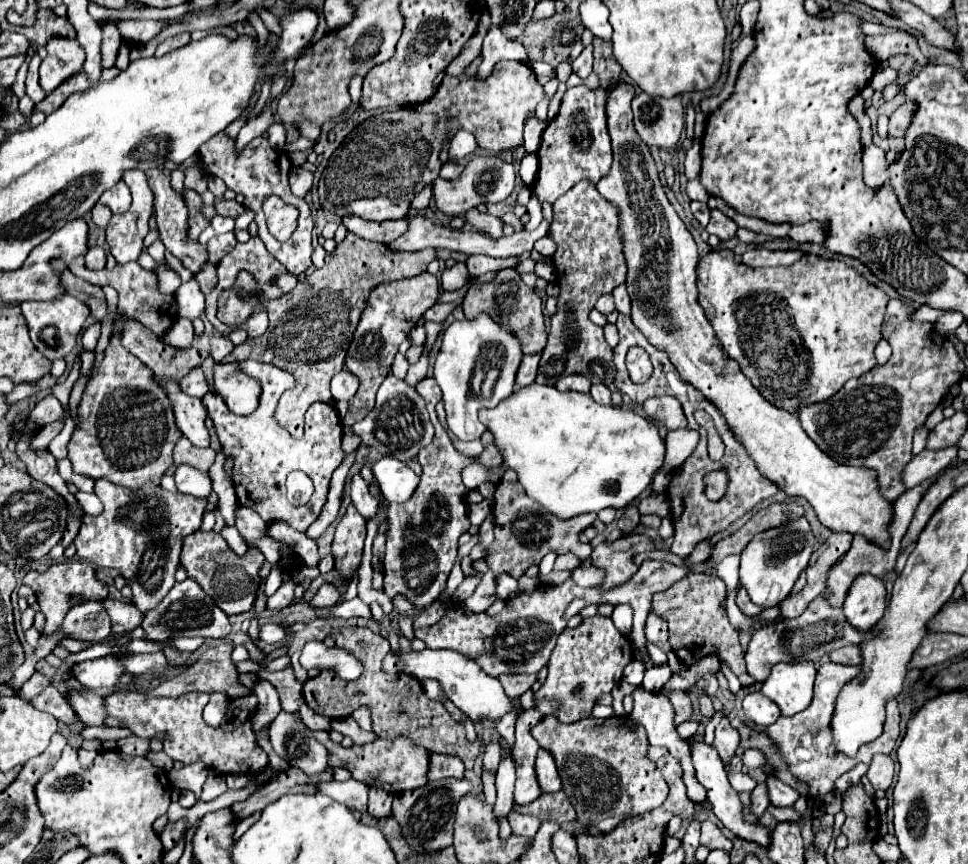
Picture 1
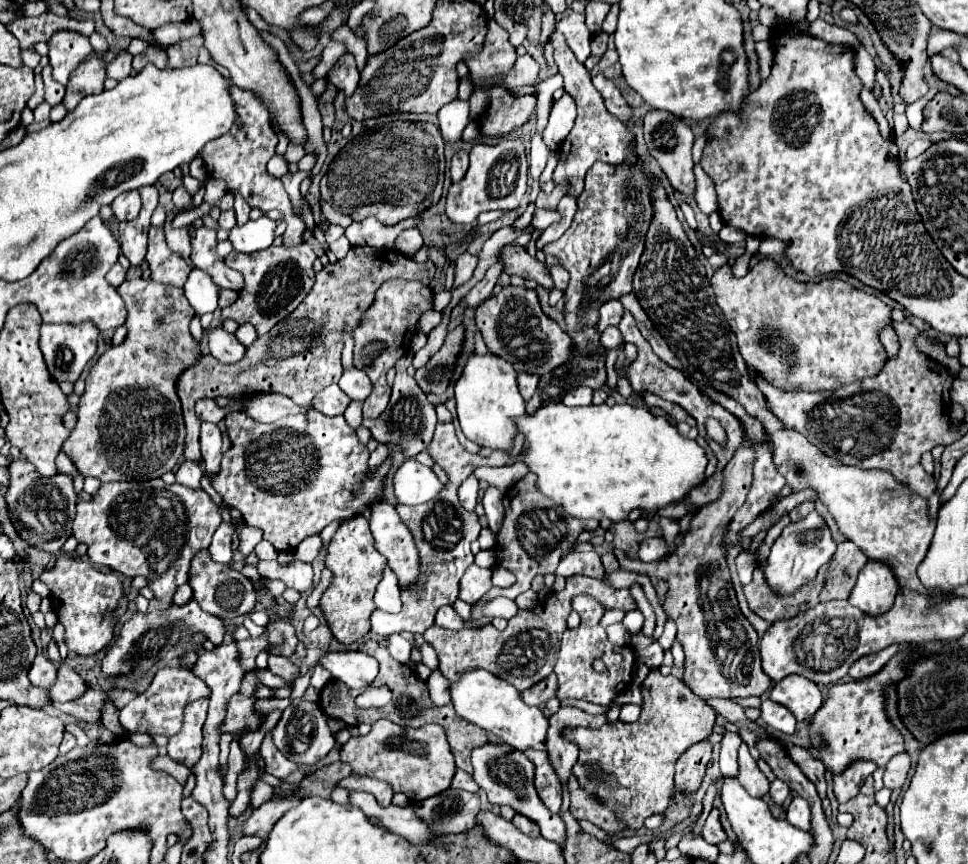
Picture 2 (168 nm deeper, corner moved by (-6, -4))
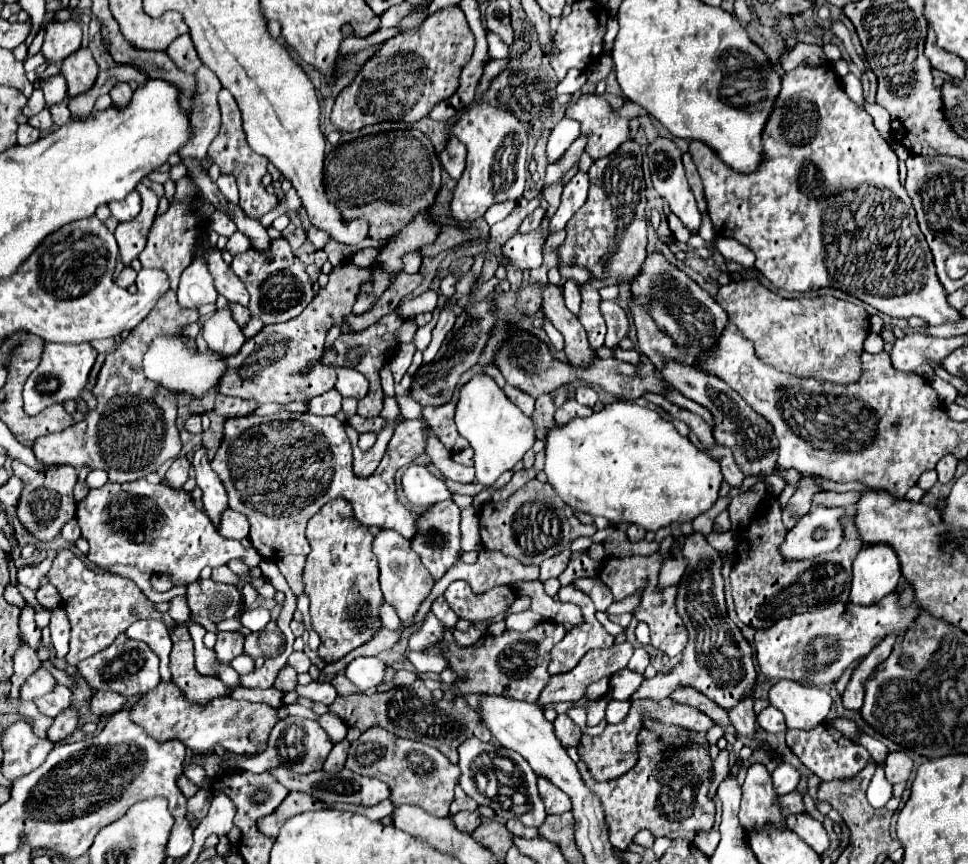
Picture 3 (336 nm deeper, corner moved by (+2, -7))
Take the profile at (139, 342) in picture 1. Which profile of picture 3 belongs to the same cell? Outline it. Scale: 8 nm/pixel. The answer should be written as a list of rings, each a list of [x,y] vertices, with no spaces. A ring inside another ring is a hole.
[[[343,262],[339,266],[333,266],[329,272],[329,282],[325,288],[321,288],[315,298],[309,302],[309,306],[295,316],[289,322],[283,324],[271,324],[263,326],[261,332],[257,332],[253,338],[245,340],[243,348],[235,354],[225,358],[227,370],[219,380],[217,392],[223,396],[237,396],[243,400],[255,400],[259,406],[267,402],[277,404],[291,404],[297,400],[311,400],[335,386],[335,370],[331,366],[325,366],[319,358],[323,356],[323,340],[329,328],[333,326],[349,326],[353,330],[363,330],[371,324],[375,324],[385,314],[391,314],[401,302],[403,296],[411,294],[421,282],[423,274],[407,274],[399,272],[393,276],[387,290],[379,296],[375,306],[367,310],[365,314],[353,314],[351,308],[357,300],[357,294],[361,290],[361,284],[367,282],[373,276],[373,266],[361,268],[353,262]]]

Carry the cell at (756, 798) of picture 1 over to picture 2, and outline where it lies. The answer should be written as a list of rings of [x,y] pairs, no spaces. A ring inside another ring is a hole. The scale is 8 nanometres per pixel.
[[[775,779],[773,783],[771,783],[771,789],[769,789],[769,795],[773,797],[773,801],[777,803],[777,805],[781,805],[787,797],[789,797],[789,783],[785,783],[785,781],[781,781],[781,779]]]

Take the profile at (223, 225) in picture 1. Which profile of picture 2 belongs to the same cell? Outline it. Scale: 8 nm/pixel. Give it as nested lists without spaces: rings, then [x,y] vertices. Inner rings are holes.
[[[231,191],[233,193],[233,197],[235,197],[235,215],[237,215],[237,221],[239,221],[239,225],[243,225],[243,223],[247,223],[249,221],[249,211],[251,211],[251,207],[249,207],[249,203],[243,199],[243,195],[239,195],[239,191]]]

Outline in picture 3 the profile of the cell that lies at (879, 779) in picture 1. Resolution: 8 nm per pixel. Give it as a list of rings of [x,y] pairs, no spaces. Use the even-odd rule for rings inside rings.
[[[889,752],[885,760],[885,778],[891,784],[905,782],[911,776],[911,768],[913,768],[913,760],[909,756],[905,756],[903,752]]]

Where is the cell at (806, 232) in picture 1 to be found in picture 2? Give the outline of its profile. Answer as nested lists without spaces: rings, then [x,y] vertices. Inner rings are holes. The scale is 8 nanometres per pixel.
[[[761,239],[761,247],[759,253],[765,257],[779,257],[785,251],[785,243],[777,241],[777,239]]]

